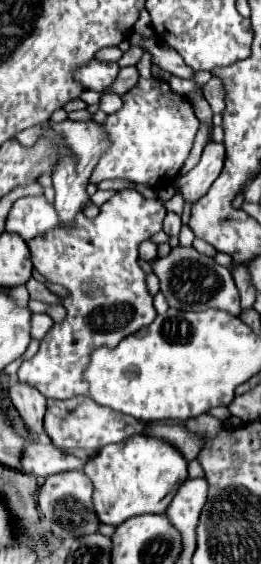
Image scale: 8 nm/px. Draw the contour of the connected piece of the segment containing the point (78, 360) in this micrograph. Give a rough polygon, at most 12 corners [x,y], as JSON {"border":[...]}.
{"border":[[123,189],[29,241],[67,317],[19,367],[47,399],[87,393],[89,353],[157,317],[139,245],[161,199]]}

